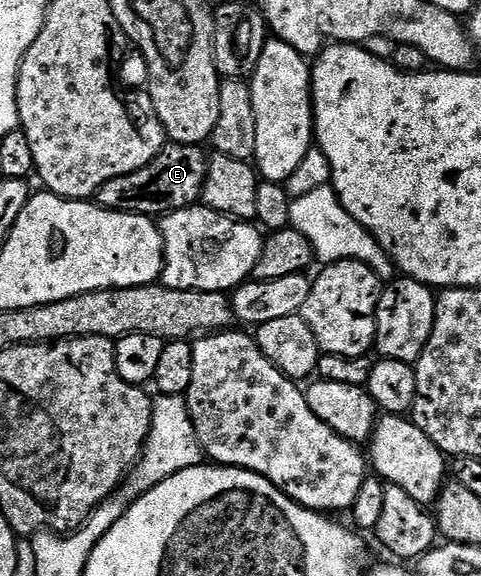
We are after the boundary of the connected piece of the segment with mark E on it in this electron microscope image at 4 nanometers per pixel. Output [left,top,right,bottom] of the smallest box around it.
[97,141,209,216]

